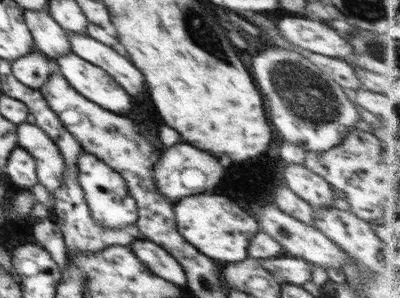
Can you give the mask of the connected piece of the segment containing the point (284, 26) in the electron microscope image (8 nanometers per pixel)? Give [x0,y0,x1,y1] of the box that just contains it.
[276,16,354,60]

